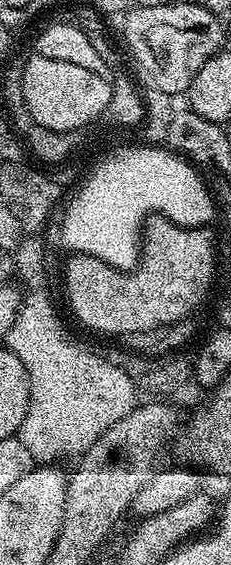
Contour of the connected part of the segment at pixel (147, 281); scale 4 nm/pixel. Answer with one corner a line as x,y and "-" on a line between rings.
152,215
141,230
139,263
130,271
114,269
84,253
68,256
63,281
76,319
99,333
134,335
191,317
215,273
215,237
211,231
175,225
168,217

